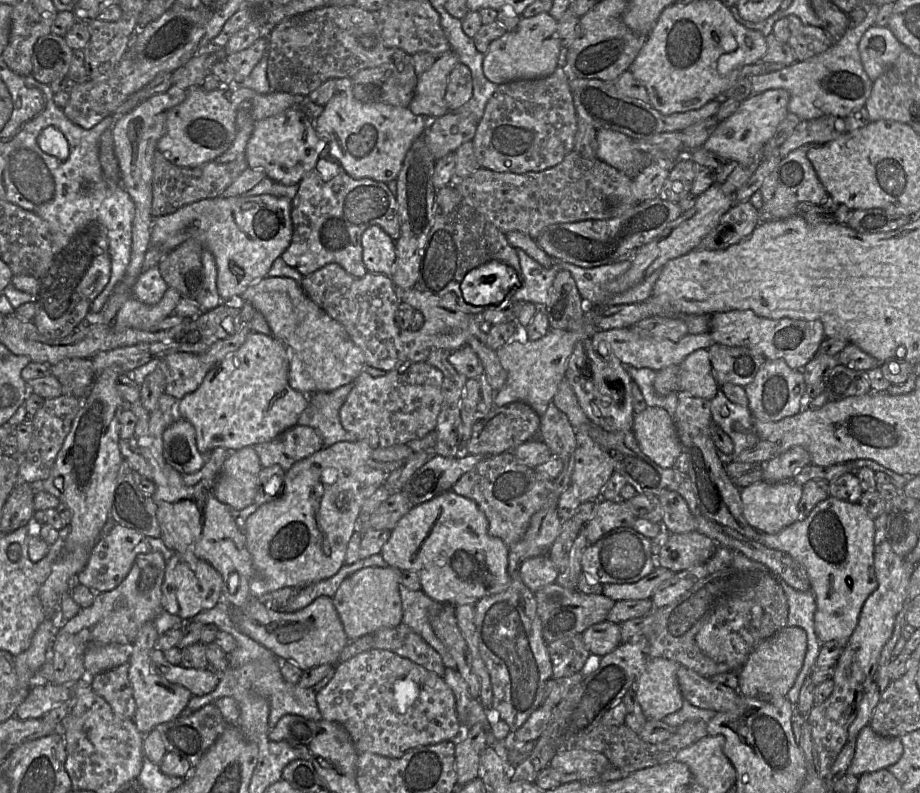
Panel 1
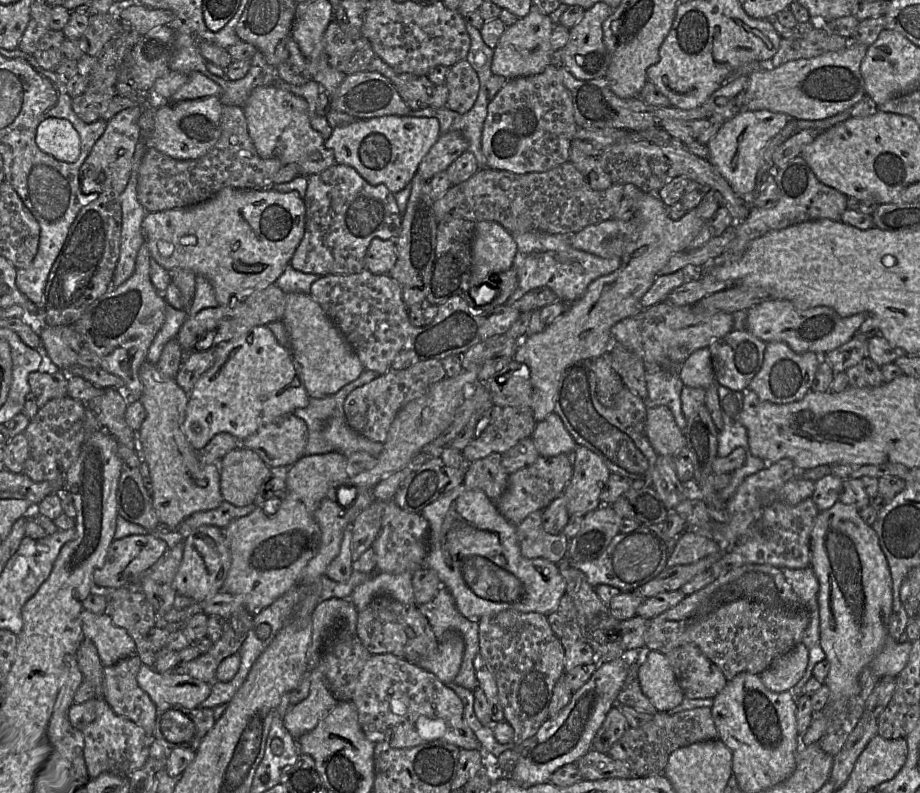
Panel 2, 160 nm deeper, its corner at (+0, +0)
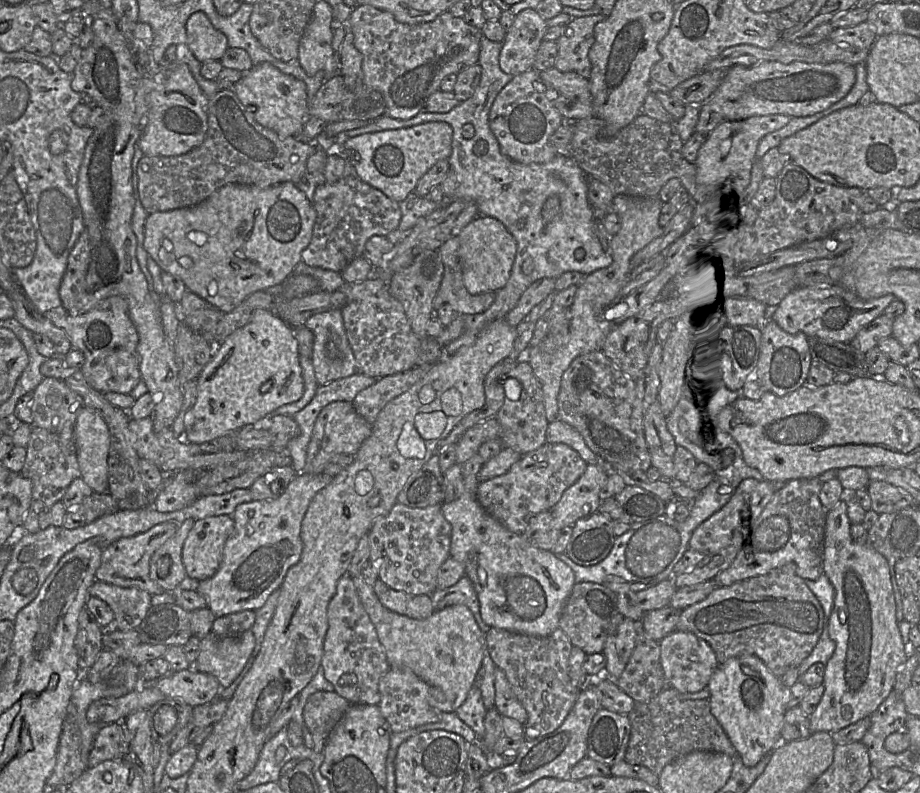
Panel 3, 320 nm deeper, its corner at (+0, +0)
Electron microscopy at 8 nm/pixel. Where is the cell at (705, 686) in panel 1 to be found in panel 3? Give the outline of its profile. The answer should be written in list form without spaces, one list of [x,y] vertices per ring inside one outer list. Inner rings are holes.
[[[675,630],[665,636],[659,645],[660,664],[668,687],[683,694],[699,692],[708,686],[719,663],[715,652],[705,640],[693,633]]]

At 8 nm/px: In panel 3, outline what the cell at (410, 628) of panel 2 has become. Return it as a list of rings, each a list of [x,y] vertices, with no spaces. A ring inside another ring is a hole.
[[[380,579],[372,587],[382,605],[393,612],[413,619],[425,619],[434,612],[430,595],[394,590]]]

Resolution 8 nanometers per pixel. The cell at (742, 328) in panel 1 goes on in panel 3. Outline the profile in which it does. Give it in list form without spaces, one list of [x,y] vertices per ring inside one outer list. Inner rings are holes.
[[[839,284],[820,288],[802,287],[796,288],[782,299],[776,306],[771,319],[789,334],[802,332],[807,337],[815,336],[849,343],[863,327],[881,315],[894,300],[896,300],[895,296],[888,294],[865,301]]]

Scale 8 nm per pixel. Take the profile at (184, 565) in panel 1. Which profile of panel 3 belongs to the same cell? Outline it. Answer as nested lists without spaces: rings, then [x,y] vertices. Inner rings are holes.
[[[231,515],[195,521],[182,548],[182,562],[188,577],[202,581],[216,573],[226,541],[234,529],[235,523]]]

